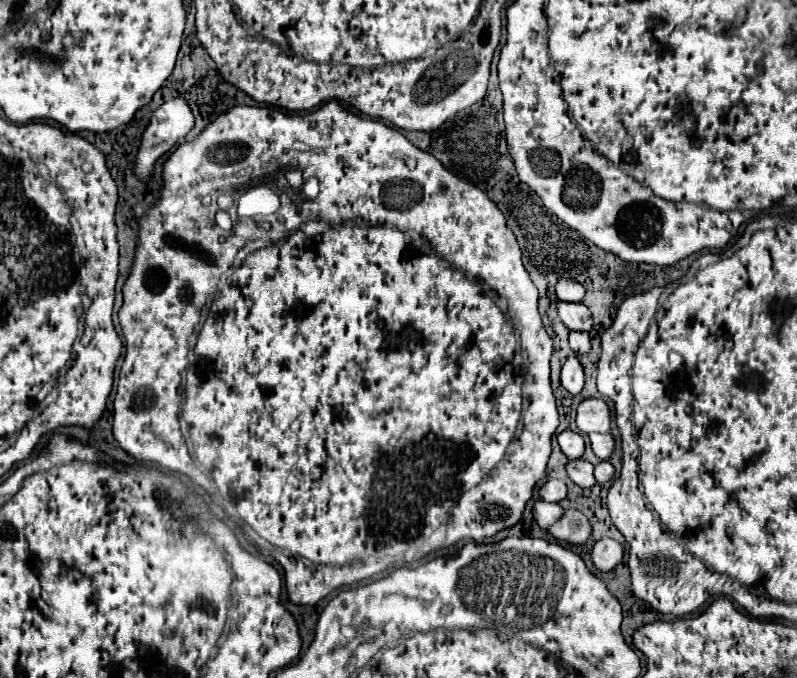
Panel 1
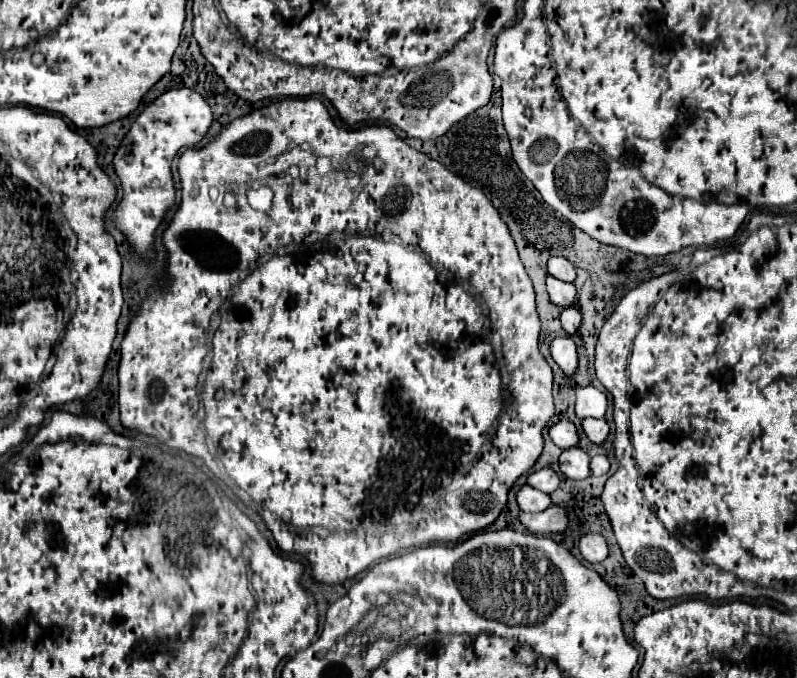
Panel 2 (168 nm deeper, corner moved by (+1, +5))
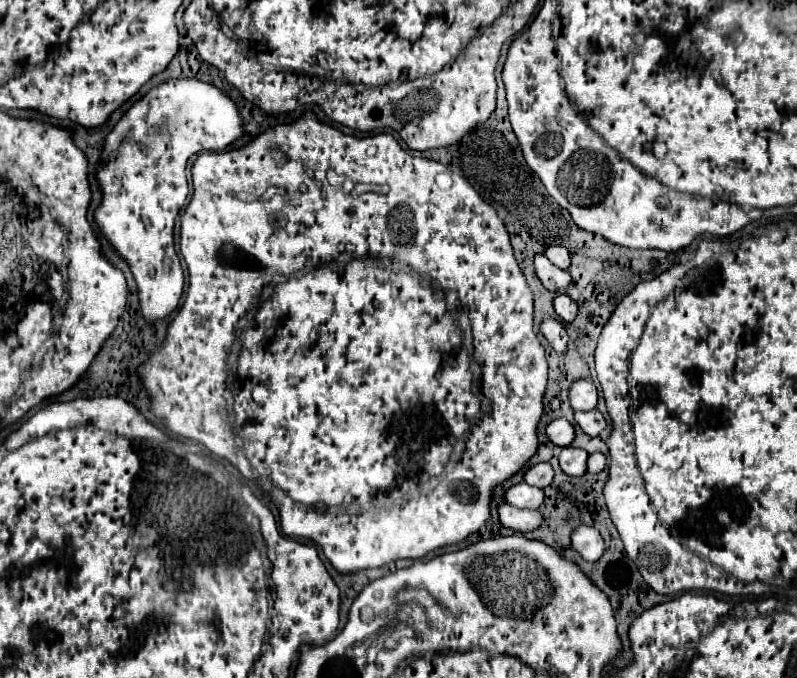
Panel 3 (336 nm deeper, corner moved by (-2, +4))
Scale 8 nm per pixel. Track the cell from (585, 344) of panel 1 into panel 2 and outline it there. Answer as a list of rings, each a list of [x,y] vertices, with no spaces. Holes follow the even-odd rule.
[[[570,306],[570,308],[562,308],[560,312],[560,324],[562,328],[572,336],[578,332],[578,326],[580,326],[580,310],[578,306]]]

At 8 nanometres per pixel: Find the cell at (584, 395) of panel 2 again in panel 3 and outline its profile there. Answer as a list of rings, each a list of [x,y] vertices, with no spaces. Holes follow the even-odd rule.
[[[579,379],[571,385],[571,391],[569,391],[569,401],[571,401],[571,407],[575,411],[591,411],[597,407],[597,387],[591,383],[591,381],[585,381],[585,379]]]

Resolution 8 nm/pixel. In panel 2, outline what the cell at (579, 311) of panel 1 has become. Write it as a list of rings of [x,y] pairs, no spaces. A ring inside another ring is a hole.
[[[546,274],[546,290],[548,290],[548,294],[550,294],[552,304],[556,304],[556,306],[560,306],[560,308],[574,304],[574,296],[576,296],[574,284],[562,282],[562,280]]]

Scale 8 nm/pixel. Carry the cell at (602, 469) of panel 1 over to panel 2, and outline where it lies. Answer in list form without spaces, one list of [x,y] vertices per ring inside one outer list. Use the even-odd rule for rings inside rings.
[[[594,456],[594,458],[590,460],[590,470],[592,470],[594,476],[602,476],[602,474],[606,474],[606,472],[610,470],[610,462],[608,462],[608,458],[606,458],[606,456]]]

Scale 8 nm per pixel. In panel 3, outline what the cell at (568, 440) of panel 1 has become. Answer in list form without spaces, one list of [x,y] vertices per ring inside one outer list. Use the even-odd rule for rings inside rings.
[[[555,419],[555,421],[551,421],[551,423],[547,425],[545,433],[547,433],[547,437],[549,437],[555,445],[559,445],[559,447],[571,445],[571,441],[573,441],[573,437],[575,437],[573,425],[571,425],[567,419]]]

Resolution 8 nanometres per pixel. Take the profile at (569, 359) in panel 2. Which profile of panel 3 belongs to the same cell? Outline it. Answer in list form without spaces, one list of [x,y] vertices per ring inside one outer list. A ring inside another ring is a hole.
[[[545,319],[541,323],[541,333],[545,335],[545,339],[549,341],[549,345],[559,353],[567,353],[567,345],[569,345],[569,335],[565,331],[565,327],[557,321],[557,319]]]

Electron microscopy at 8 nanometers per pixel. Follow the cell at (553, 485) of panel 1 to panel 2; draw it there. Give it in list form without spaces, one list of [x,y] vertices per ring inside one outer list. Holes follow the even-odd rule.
[[[540,468],[540,470],[536,470],[536,472],[532,472],[528,476],[528,484],[532,488],[536,488],[536,490],[542,490],[542,492],[550,494],[550,492],[554,492],[558,488],[560,478],[552,468]]]

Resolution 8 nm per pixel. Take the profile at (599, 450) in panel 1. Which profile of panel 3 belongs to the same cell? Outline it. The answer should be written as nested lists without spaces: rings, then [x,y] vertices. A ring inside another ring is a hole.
[[[593,409],[593,411],[575,411],[575,421],[579,423],[579,427],[589,437],[601,435],[601,431],[605,431],[605,427],[607,427],[605,417],[597,409]]]

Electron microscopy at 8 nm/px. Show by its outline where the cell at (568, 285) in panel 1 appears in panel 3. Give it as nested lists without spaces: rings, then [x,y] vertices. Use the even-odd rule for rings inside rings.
[[[551,245],[551,247],[547,247],[545,249],[545,257],[555,265],[555,267],[559,267],[559,269],[569,269],[571,267],[571,255],[569,255],[569,251],[565,249],[565,247],[561,247],[561,245]]]

